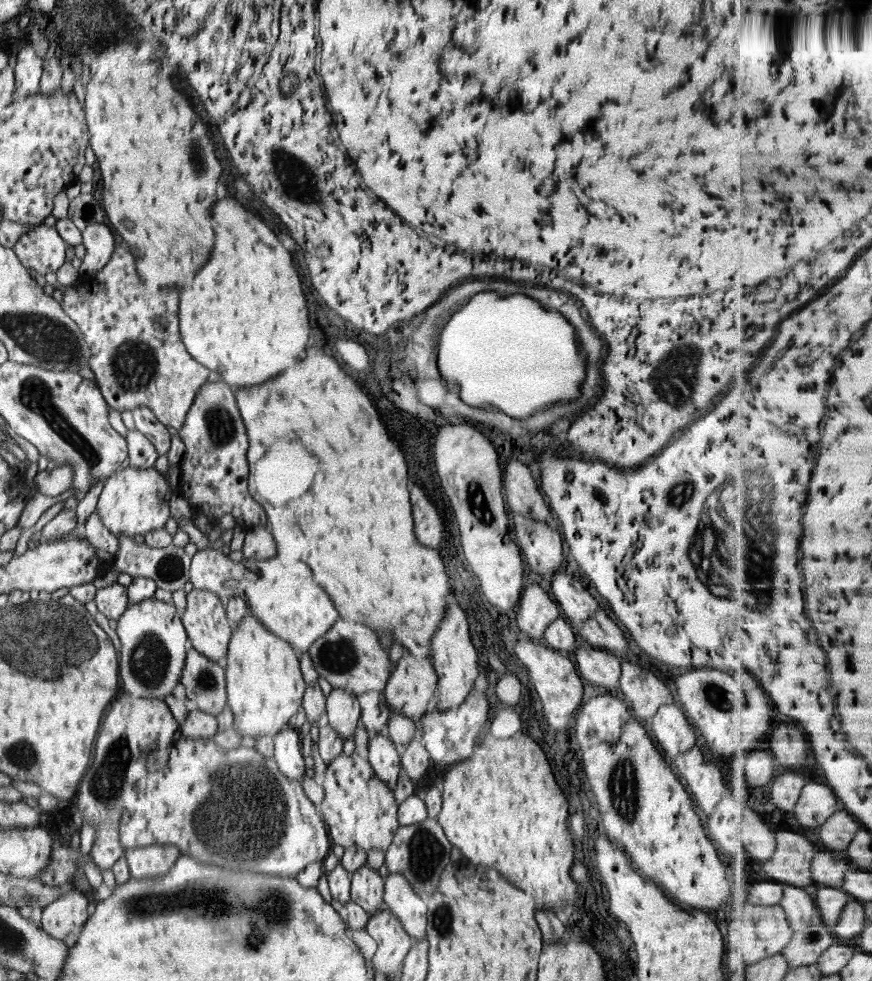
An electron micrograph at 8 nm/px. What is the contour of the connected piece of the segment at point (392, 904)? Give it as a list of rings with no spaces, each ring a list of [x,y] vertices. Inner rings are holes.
[[[390,873],[385,878],[383,902],[398,917],[412,940],[427,938],[428,907],[400,873]]]

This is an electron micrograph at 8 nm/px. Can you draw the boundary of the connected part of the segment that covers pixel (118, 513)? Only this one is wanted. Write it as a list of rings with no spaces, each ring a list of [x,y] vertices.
[[[123,465],[115,473],[112,473],[106,480],[104,480],[104,488],[100,493],[96,512],[101,516],[101,521],[112,534],[117,538],[121,536],[134,537],[140,535],[147,535],[153,530],[162,528],[171,517],[169,500],[173,495],[172,489],[168,484],[168,477],[162,475],[153,467],[140,469]]]

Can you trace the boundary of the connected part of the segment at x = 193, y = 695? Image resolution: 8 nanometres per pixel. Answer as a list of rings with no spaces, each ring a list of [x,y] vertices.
[[[194,647],[188,648],[180,682],[184,685],[187,698],[196,703],[198,710],[217,716],[227,706],[225,667],[206,658]]]

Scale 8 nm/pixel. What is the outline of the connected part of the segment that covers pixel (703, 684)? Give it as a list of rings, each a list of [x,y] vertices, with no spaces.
[[[694,670],[676,680],[676,690],[678,690],[678,700],[682,702],[683,712],[689,722],[694,726],[698,733],[698,740],[706,744],[708,750],[728,750],[728,752],[714,752],[722,756],[738,754],[738,752],[748,752],[750,748],[766,748],[770,746],[770,740],[760,736],[758,740],[754,738],[738,738],[728,742],[728,722],[730,722],[730,710],[732,708],[748,708],[750,698],[748,698],[748,688],[744,680],[744,688],[738,688],[738,680],[732,680],[730,674],[724,674],[720,670]]]

